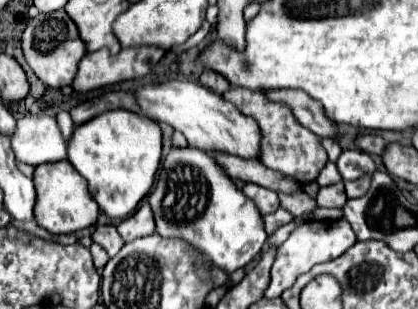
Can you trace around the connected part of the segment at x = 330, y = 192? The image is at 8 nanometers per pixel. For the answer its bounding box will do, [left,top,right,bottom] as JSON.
[317,181,347,207]

